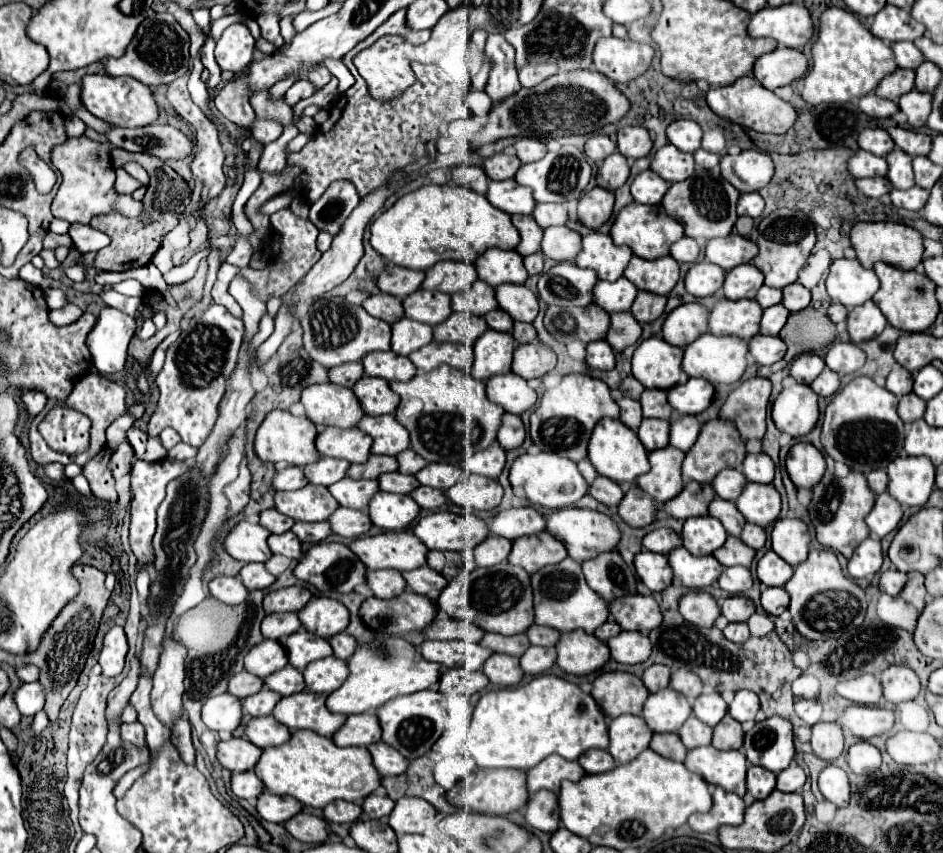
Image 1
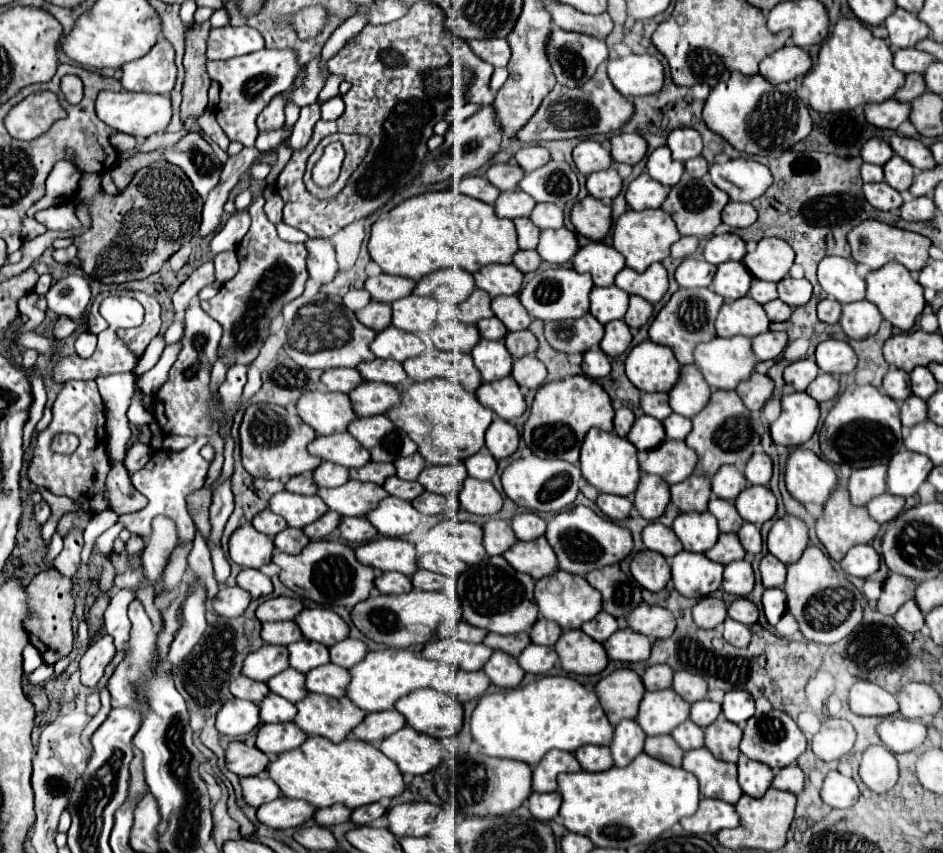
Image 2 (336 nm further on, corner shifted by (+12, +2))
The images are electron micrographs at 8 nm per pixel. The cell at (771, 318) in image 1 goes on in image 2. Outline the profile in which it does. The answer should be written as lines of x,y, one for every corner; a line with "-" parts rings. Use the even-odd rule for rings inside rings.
773,300
773,302
769,302
769,304
765,304
763,306
763,310
765,310
765,314
769,316
769,320
771,322
785,322
789,316
791,316
791,306
787,306
783,300

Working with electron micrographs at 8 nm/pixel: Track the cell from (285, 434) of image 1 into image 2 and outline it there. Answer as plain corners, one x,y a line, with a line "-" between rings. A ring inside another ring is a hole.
275,404
247,406
239,434
241,434
243,466
251,476
287,480
289,476
313,472
321,464
321,458
311,456
307,452
307,444
315,438
313,428
307,426
299,416
289,414
283,406

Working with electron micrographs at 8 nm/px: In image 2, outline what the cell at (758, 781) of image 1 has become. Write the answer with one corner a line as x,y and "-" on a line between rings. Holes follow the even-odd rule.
741,754
741,758
737,760
739,766
739,786
747,796
763,796
767,792
767,788
771,786
773,780
773,770
765,764
757,764
753,760
749,760
747,756

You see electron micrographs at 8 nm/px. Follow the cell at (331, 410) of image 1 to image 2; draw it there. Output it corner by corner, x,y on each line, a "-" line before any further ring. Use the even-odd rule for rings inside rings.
305,392
297,402
297,412
317,434
345,432
357,418
349,396
339,392

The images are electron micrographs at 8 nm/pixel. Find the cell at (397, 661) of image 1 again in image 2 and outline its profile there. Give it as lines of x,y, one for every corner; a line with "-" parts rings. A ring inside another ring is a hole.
385,648
377,652
367,652
367,656
349,668
351,682
347,686
347,698
365,712
383,712
383,710
396,710
395,702
417,690
427,688
435,676
433,672
433,660
425,660
421,656
415,656
411,650
395,650

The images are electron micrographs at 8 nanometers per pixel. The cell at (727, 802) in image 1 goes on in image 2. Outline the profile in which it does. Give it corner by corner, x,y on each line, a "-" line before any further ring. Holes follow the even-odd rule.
703,798
699,802
699,810
693,816
687,816
679,822
683,830
689,834
717,834
723,828
737,828
739,816
731,804
725,804
723,800
711,800

